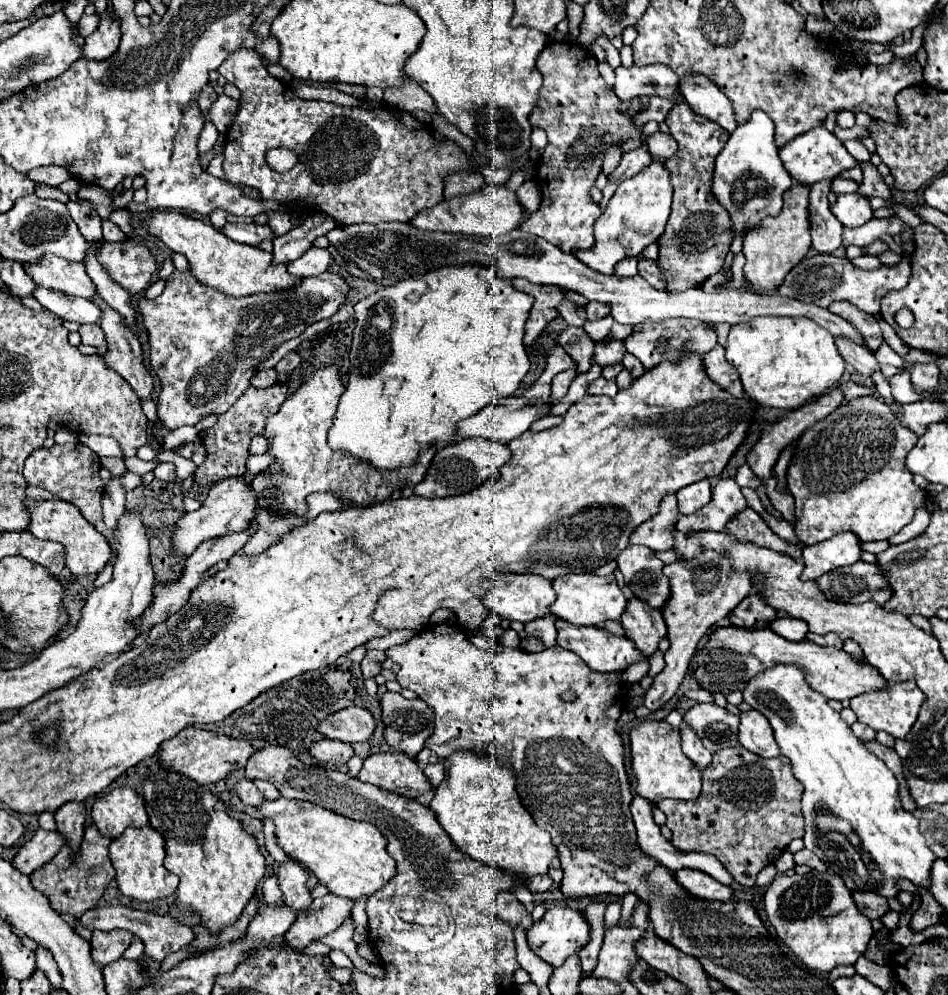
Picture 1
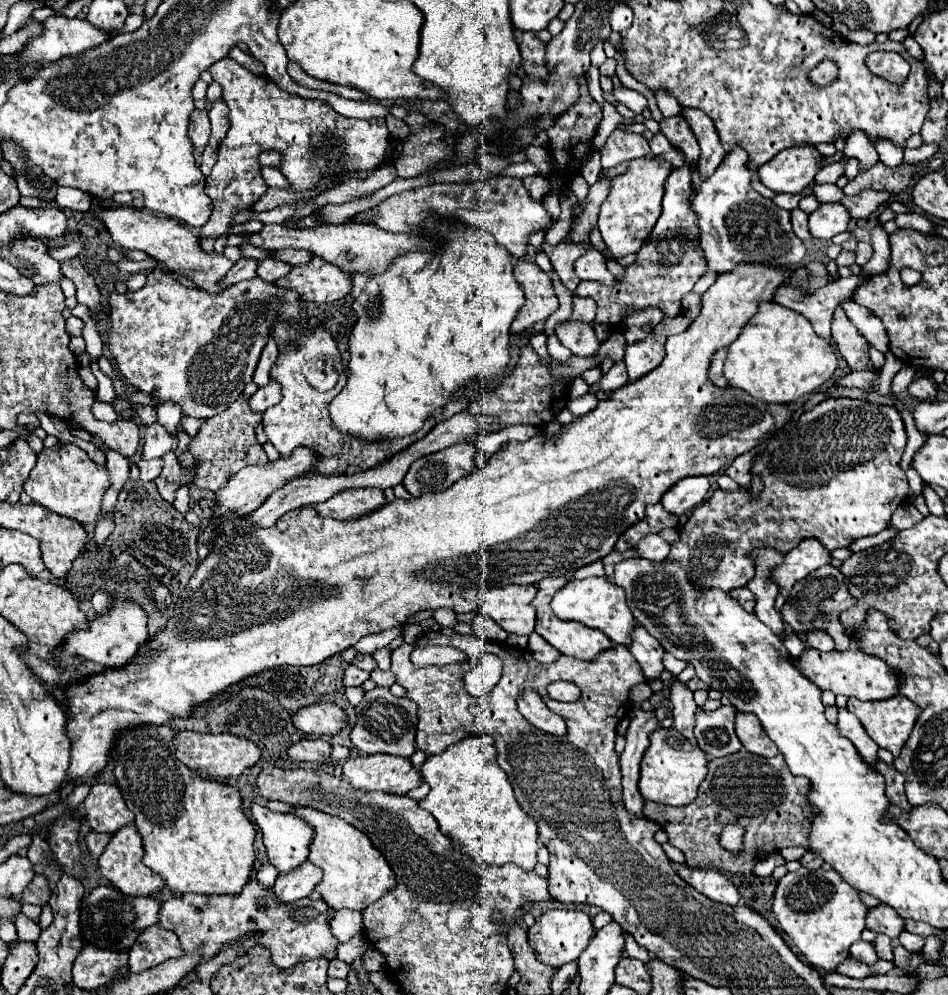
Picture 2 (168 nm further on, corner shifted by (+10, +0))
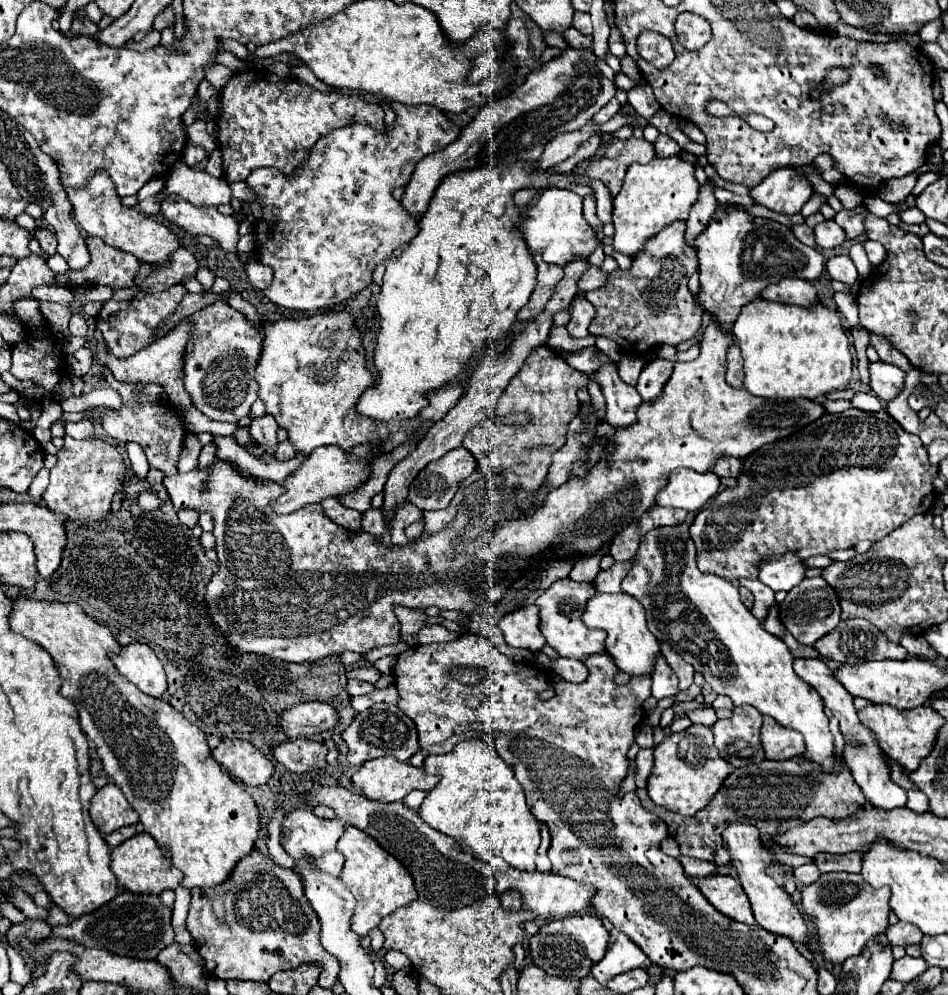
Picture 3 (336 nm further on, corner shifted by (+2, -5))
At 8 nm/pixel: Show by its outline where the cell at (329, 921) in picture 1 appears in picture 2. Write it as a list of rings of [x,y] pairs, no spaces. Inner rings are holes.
[[[251,876],[251,878],[247,880],[247,884],[243,886],[241,896],[173,896],[173,898],[169,898],[169,900],[163,902],[163,906],[161,906],[159,924],[161,924],[165,930],[171,930],[171,932],[175,932],[175,934],[179,936],[179,942],[181,942],[185,954],[199,952],[199,954],[201,954],[199,964],[203,964],[203,960],[209,960],[211,956],[215,956],[215,952],[219,952],[219,948],[223,948],[223,944],[231,944],[231,940],[237,940],[239,936],[247,936],[247,932],[263,932],[263,940],[259,940],[257,946],[267,948],[267,950],[271,952],[271,962],[277,964],[279,968],[291,968],[291,966],[301,964],[301,962],[307,962],[307,960],[319,960],[319,958],[333,960],[333,958],[335,958],[335,954],[337,954],[337,944],[339,944],[339,942],[337,942],[337,938],[331,934],[331,930],[329,930],[329,924],[327,924],[327,910],[329,910],[329,906],[327,906],[323,900],[311,900],[311,898],[295,900],[295,904],[279,904],[279,900],[275,900],[275,896],[271,896],[271,888],[261,886],[261,882],[259,882],[255,876]]]

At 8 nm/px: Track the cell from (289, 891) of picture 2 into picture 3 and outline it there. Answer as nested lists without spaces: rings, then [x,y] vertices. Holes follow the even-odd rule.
[[[331,851],[325,857],[315,859],[315,867],[329,875],[339,875],[343,869],[343,855],[339,851]]]

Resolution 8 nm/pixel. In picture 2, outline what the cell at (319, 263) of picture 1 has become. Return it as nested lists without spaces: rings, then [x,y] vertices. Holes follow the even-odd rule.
[[[265,258],[265,260],[257,262],[257,276],[265,282],[275,282],[275,280],[283,278],[289,270],[291,270],[289,264],[275,260],[275,258]]]

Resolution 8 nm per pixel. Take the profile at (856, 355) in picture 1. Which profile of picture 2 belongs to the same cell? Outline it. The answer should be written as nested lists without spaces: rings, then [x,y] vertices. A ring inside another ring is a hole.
[[[849,276],[819,288],[819,292],[803,292],[801,288],[793,288],[793,284],[785,278],[783,284],[775,290],[773,300],[805,316],[819,336],[831,340],[833,310],[841,304],[841,300],[847,300],[847,296],[851,296],[859,284],[859,276]]]

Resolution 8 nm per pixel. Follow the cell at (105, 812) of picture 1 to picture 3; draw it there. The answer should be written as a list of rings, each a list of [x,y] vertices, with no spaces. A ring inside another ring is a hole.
[[[113,783],[97,789],[91,801],[91,819],[103,835],[113,833],[125,825],[139,823],[139,815],[127,803],[121,789]]]

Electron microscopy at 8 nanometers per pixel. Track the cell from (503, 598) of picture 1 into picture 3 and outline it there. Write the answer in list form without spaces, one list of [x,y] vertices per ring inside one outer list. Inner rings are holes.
[[[525,605],[521,609],[515,609],[499,621],[499,627],[505,635],[505,641],[513,647],[523,647],[529,651],[541,651],[545,645],[545,637],[539,631],[539,607],[537,605]]]

